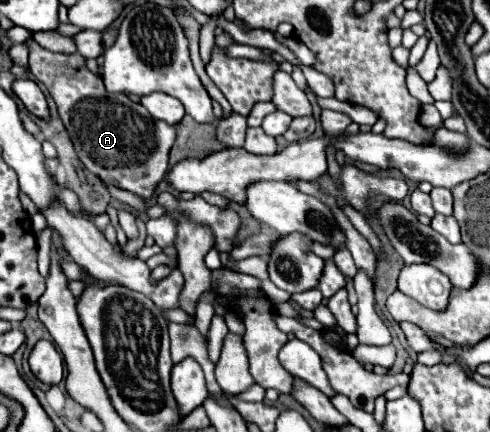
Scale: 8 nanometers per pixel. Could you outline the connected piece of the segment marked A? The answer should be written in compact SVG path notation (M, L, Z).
M26 40L26 46L30 50L30 72L54 98L60 120L64 122L82 164L100 180L150 198L168 170L168 152L180 124L166 124L152 118L144 106L132 102L128 96L118 94L116 104L116 94L108 94L102 78L88 70L86 60L80 54L50 52L36 40Z

